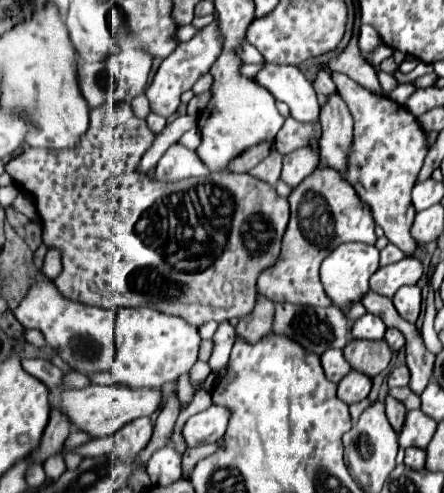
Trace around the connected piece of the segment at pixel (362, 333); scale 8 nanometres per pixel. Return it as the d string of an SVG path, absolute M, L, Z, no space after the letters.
M366 313L358 321L354 321L354 325L350 329L350 335L354 339L382 339L384 331L386 331L386 325L380 321L380 317L374 317L374 315Z

